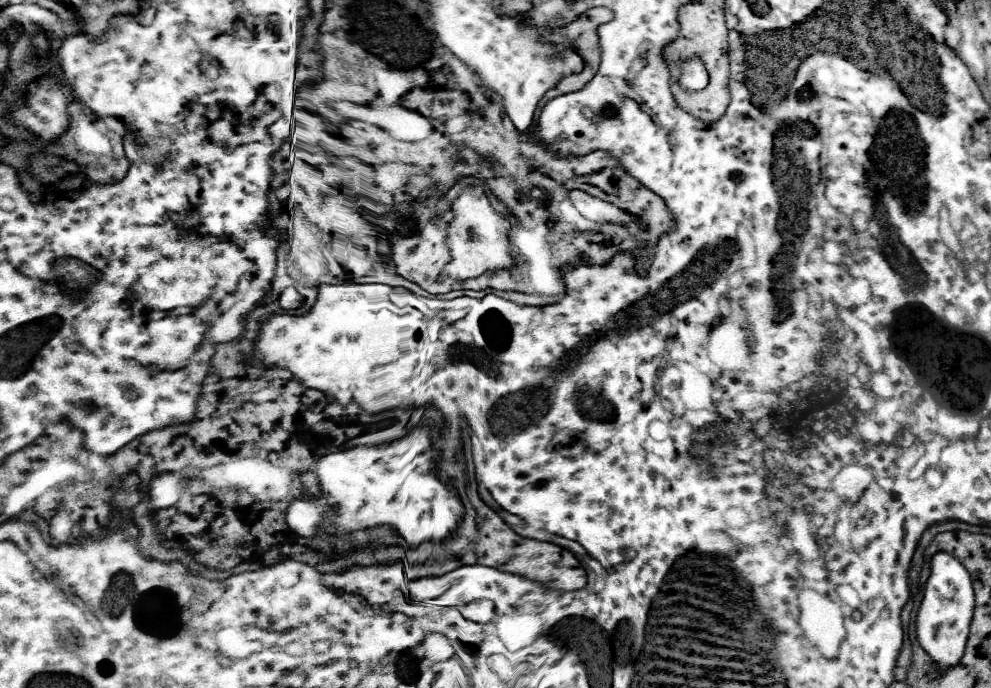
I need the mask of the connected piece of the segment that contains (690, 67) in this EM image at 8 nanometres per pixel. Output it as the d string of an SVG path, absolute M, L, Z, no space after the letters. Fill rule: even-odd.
M692 57L684 63L684 69L682 69L682 75L680 75L680 85L684 89L704 89L708 85L708 73L704 71L704 65L700 63L700 59Z

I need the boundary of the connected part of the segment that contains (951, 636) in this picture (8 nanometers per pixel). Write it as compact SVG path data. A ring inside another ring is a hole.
M936 553L932 557L932 573L926 583L924 599L916 619L916 635L920 645L930 653L934 661L940 663L942 669L956 665L962 657L968 639L968 627L972 621L972 611L974 589L970 583L970 573L950 553Z

